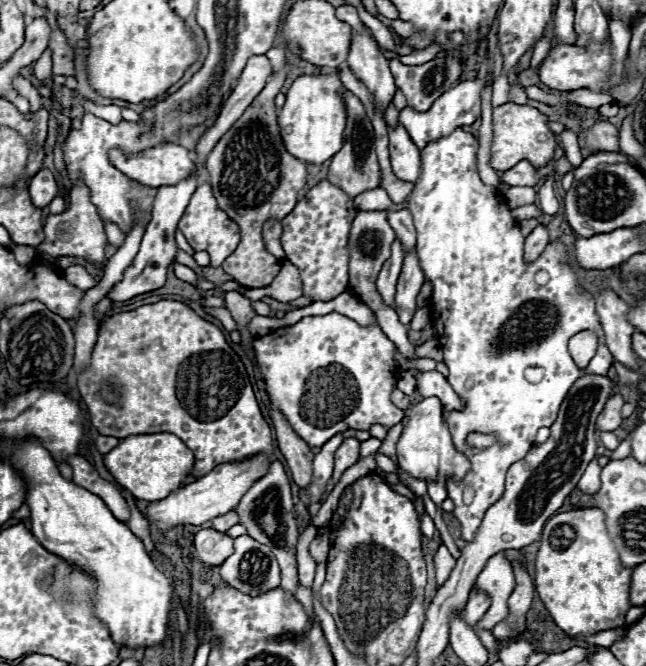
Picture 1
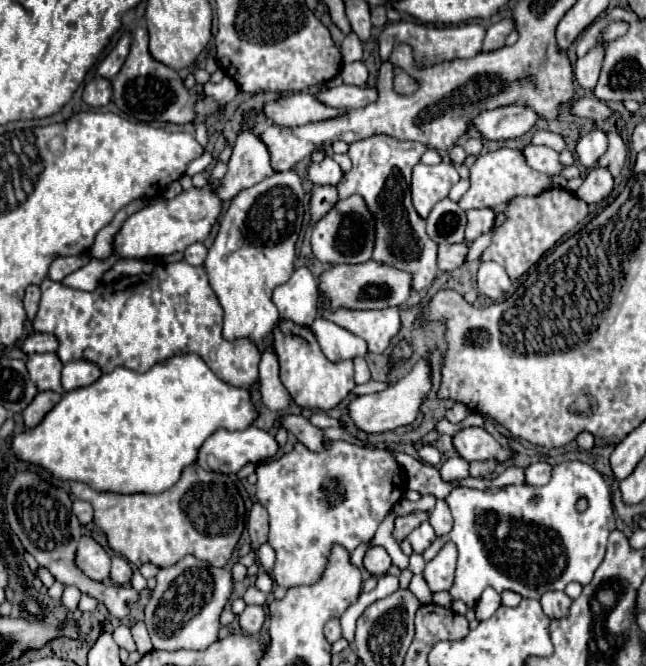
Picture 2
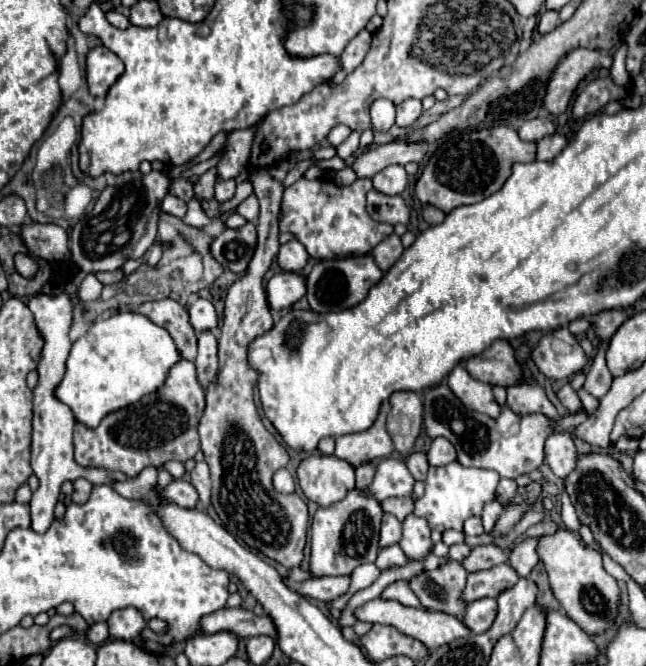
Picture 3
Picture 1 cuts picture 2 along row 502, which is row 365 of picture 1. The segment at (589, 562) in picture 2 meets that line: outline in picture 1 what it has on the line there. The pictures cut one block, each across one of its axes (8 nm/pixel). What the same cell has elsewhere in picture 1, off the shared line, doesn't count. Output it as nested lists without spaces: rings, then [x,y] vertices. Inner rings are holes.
[[[460,128],[436,142],[430,142],[422,150],[422,174],[408,200],[408,208],[418,230],[416,252],[420,268],[426,280],[432,282],[432,322],[438,330],[444,362],[450,368],[448,382],[464,402],[462,410],[454,410],[446,418],[454,446],[472,464],[470,472],[462,480],[448,480],[448,498],[456,504],[452,514],[462,524],[464,540],[474,538],[484,512],[502,496],[510,464],[526,456],[526,452],[534,446],[536,432],[542,426],[552,426],[572,384],[582,374],[604,376],[614,360],[604,344],[604,332],[594,310],[594,296],[580,286],[578,274],[570,264],[566,244],[550,242],[538,260],[524,262],[526,238],[498,192],[482,184],[476,170],[476,150],[478,140]],[[582,330],[592,330],[598,336],[596,356],[584,370],[580,370],[568,354],[568,340]],[[470,432],[494,432],[496,442],[488,450],[470,448],[466,444],[466,436]]]

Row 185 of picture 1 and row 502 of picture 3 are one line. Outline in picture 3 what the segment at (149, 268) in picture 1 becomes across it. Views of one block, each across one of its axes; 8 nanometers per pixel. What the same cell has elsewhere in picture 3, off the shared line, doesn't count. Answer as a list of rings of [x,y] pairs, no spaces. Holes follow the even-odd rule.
[[[174,480],[170,486],[162,488],[162,498],[184,508],[194,508],[198,504],[198,492],[188,480]]]

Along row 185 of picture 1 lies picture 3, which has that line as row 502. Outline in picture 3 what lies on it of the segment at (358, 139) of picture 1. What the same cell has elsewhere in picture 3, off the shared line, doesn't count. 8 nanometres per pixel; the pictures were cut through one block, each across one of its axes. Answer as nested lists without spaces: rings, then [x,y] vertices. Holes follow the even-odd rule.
[[[350,490],[340,502],[326,508],[318,508],[312,518],[312,554],[310,572],[314,576],[340,576],[352,574],[358,564],[374,562],[378,554],[378,532],[380,532],[382,508],[372,496],[362,494],[362,490]]]

